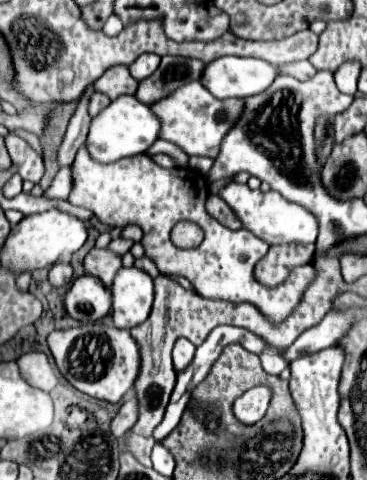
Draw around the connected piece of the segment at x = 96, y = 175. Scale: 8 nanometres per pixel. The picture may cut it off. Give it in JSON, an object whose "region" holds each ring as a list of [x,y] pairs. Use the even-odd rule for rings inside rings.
{"region":[[[82,145],[72,163],[72,193],[68,201],[78,207],[90,209],[102,223],[110,227],[124,227],[134,223],[142,227],[142,245],[146,255],[156,261],[162,275],[182,275],[192,281],[198,295],[212,301],[228,303],[250,303],[260,309],[272,323],[282,323],[300,305],[304,291],[316,279],[316,269],[312,263],[294,269],[284,285],[268,289],[260,285],[252,269],[260,257],[264,257],[269,245],[258,239],[248,229],[230,231],[210,217],[204,209],[204,199],[208,195],[206,177],[186,169],[172,167],[164,169],[152,161],[150,155],[134,155],[120,159],[116,163],[98,163],[90,157],[86,145]],[[180,221],[192,221],[204,231],[204,241],[194,249],[180,249],[172,243],[172,225]]]}

